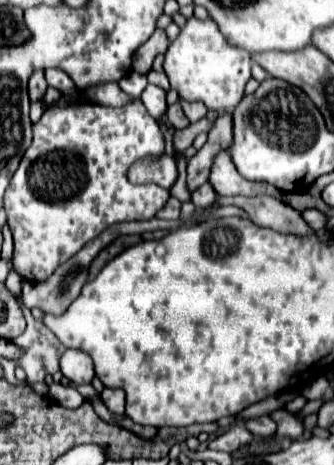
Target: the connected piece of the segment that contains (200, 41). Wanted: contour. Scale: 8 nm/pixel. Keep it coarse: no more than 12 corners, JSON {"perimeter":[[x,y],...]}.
{"perimeter":[[189,18],[165,54],[181,100],[233,112],[251,56]]}

